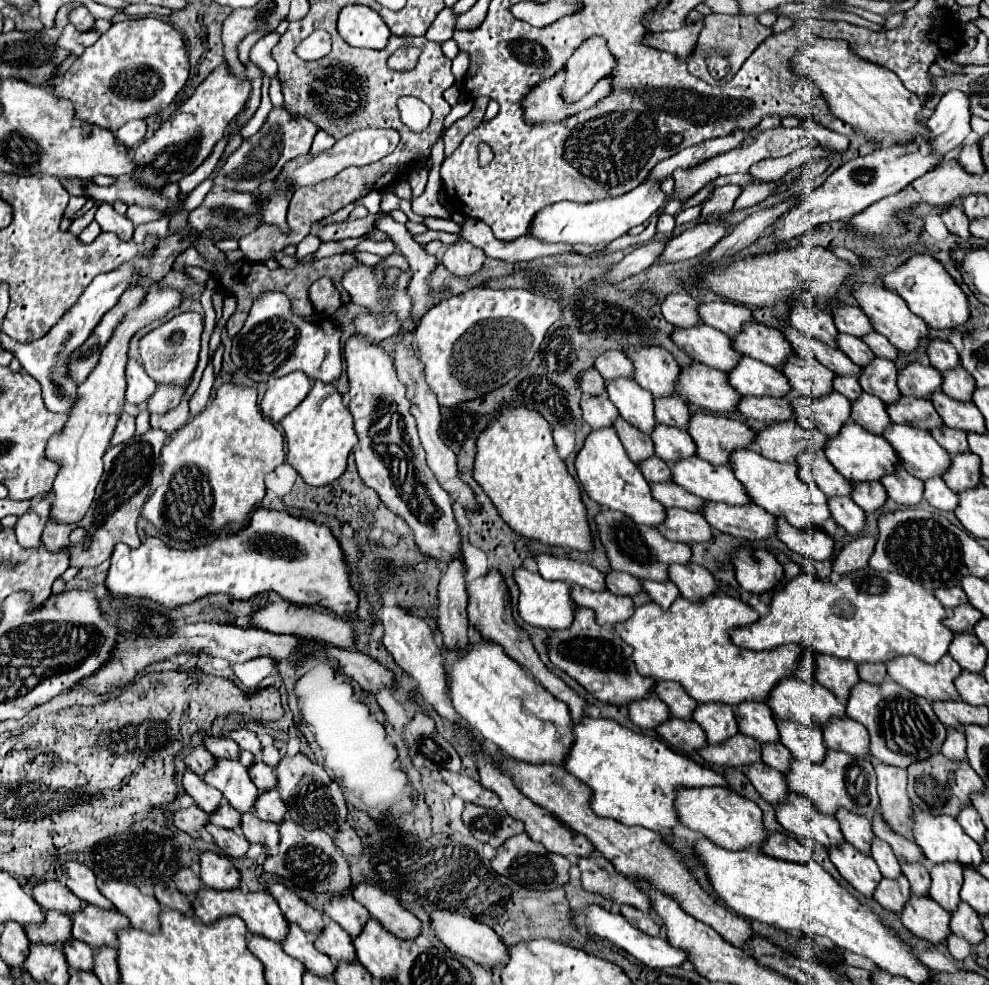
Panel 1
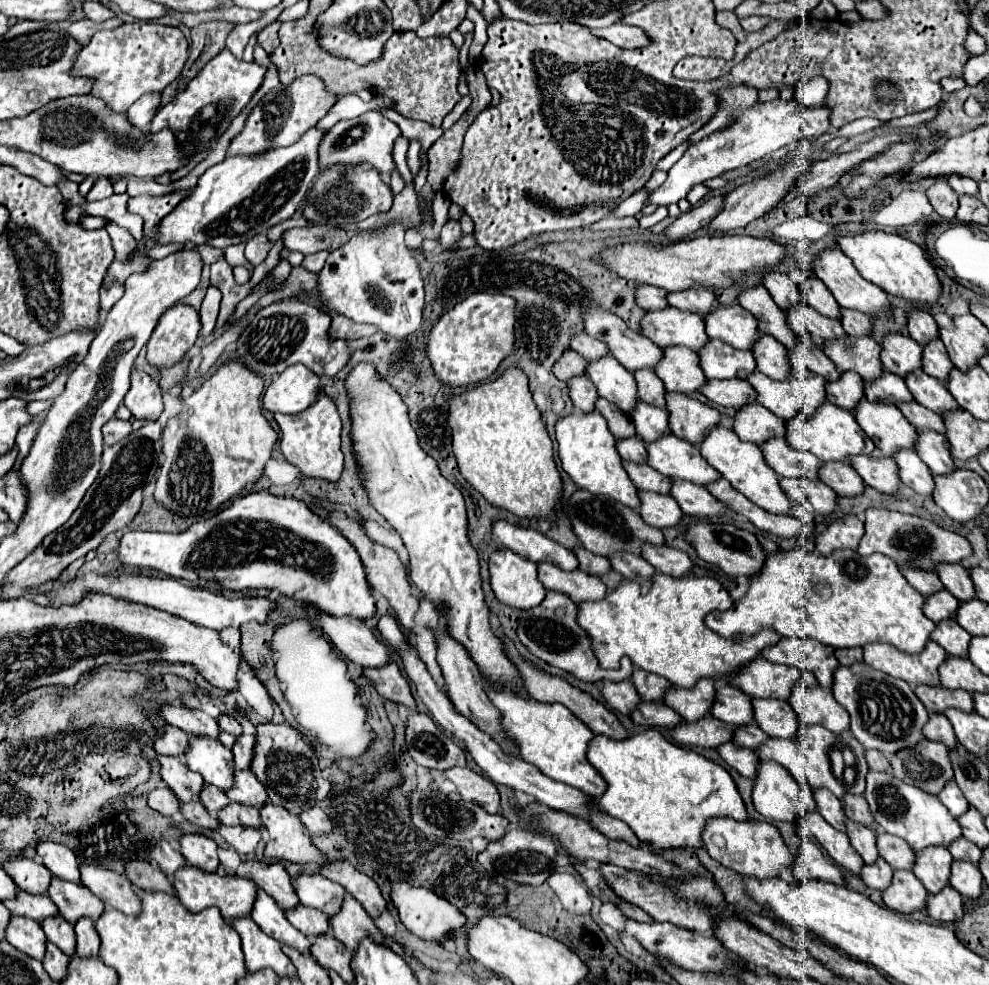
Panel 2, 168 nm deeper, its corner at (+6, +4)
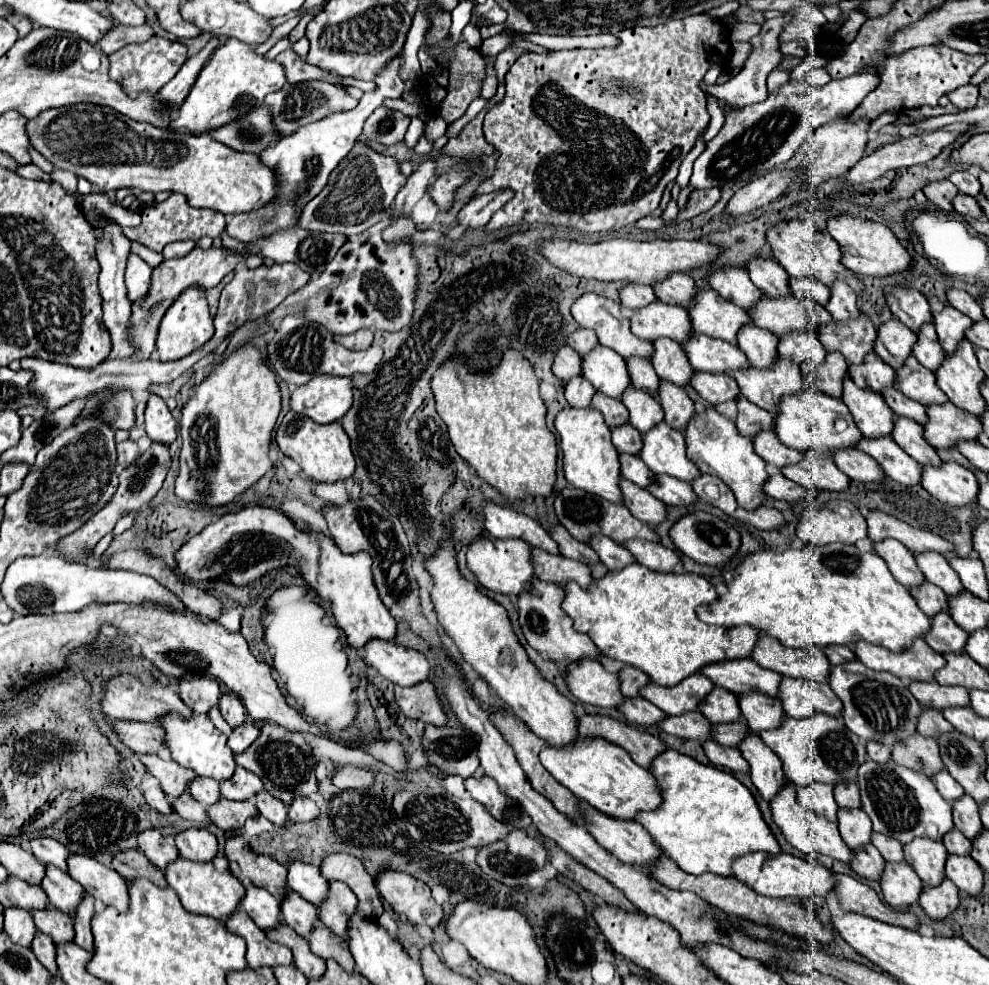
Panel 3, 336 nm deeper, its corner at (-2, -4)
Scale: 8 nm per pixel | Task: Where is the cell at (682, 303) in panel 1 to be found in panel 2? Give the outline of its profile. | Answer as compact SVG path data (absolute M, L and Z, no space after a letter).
M638 285L636 287L636 303L638 303L638 307L642 307L646 311L668 307L664 289L658 289L652 285Z

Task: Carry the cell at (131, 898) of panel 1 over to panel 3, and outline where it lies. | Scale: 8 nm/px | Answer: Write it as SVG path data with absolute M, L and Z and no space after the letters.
M70 855L68 875L76 879L94 899L102 901L104 905L112 905L118 911L128 911L128 885L124 877L118 875L112 867L106 867L84 855Z

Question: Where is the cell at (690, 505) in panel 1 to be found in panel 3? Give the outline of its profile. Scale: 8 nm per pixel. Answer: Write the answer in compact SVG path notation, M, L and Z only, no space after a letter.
M620 455L620 473L624 479L636 483L638 487L646 489L652 483L652 471L648 471L648 467L642 463L640 457L634 455Z

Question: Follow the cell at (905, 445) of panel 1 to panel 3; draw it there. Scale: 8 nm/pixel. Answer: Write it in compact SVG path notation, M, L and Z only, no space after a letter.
M848 379L844 383L844 395L842 401L852 411L852 417L856 419L856 425L860 431L864 431L864 437L878 439L878 437L890 437L894 431L894 413L888 407L888 403L882 399L882 395L876 395L874 391L864 391Z

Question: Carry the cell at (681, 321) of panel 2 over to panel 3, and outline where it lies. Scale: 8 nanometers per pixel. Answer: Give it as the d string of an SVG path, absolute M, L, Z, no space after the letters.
M660 301L634 311L634 315L630 317L630 327L636 337L650 343L660 337L686 343L692 337L692 321L688 317L688 311Z

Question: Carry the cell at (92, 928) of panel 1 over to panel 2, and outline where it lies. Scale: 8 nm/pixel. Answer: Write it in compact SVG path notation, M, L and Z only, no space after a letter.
M52 877L48 897L54 901L60 915L70 923L76 923L76 919L80 917L90 917L92 921L96 921L104 911L104 903L96 895L92 895L82 885L68 883L64 879Z

